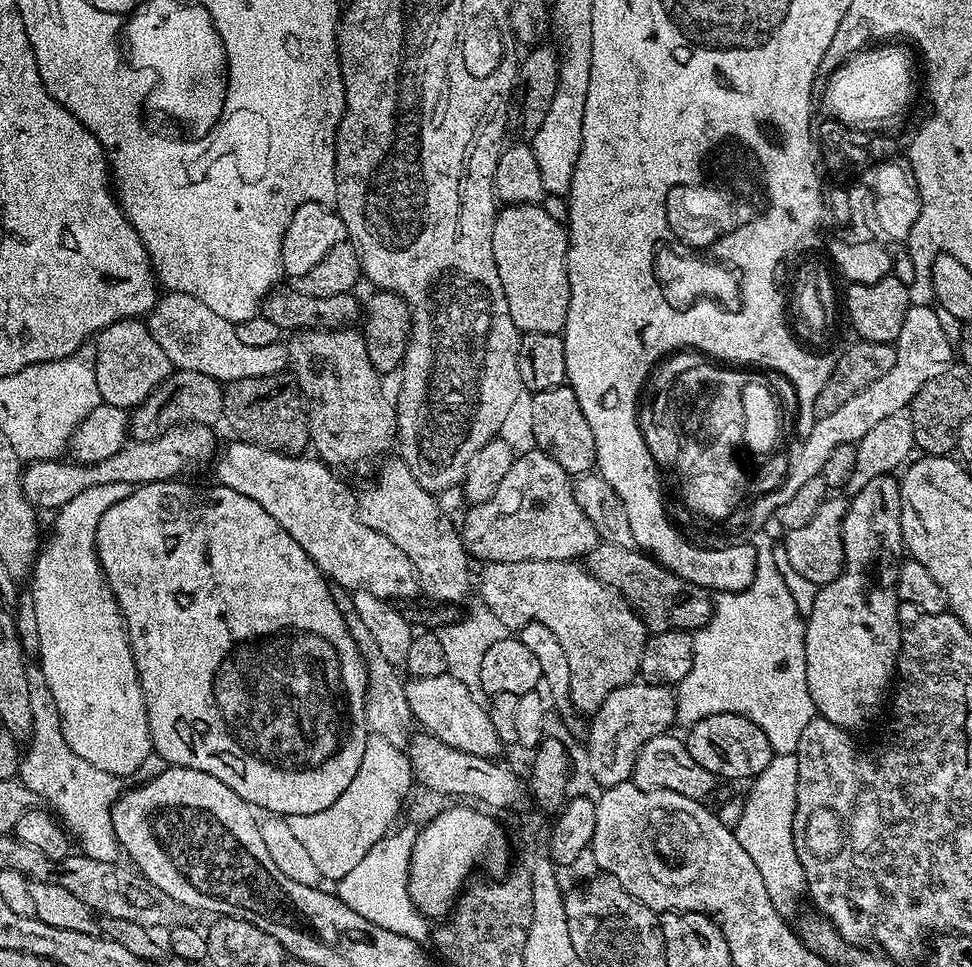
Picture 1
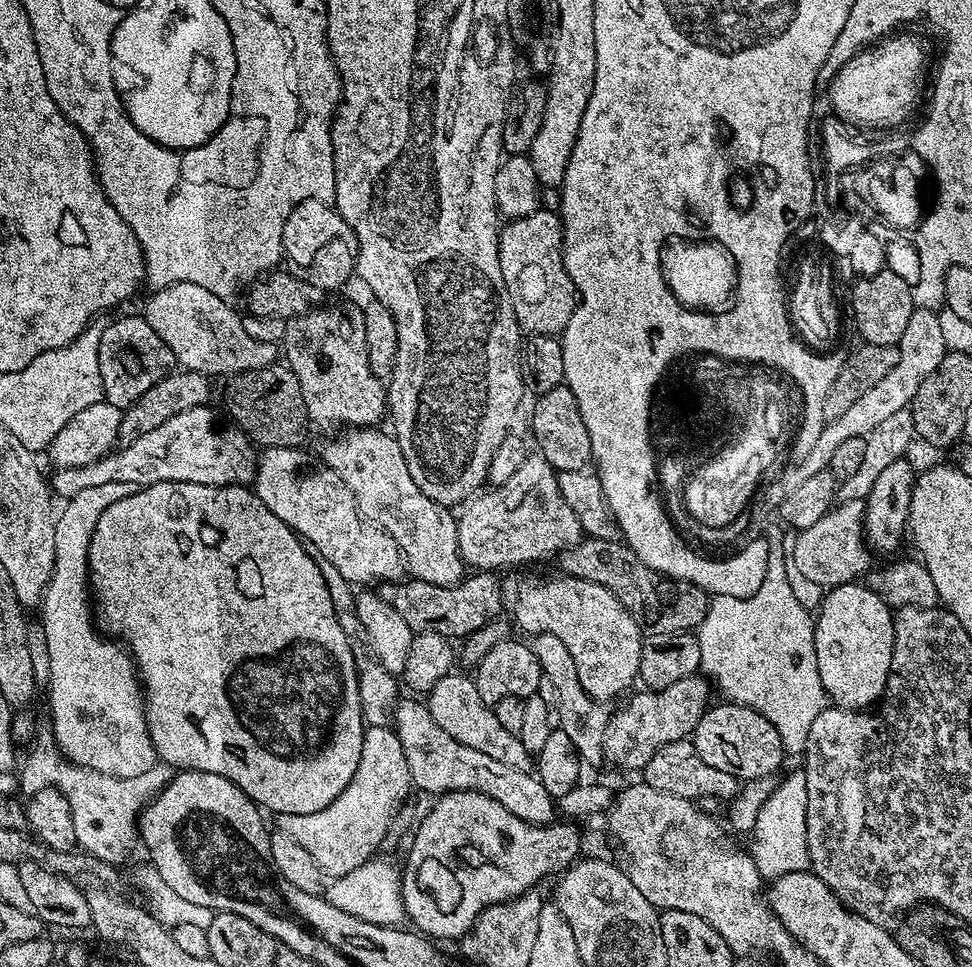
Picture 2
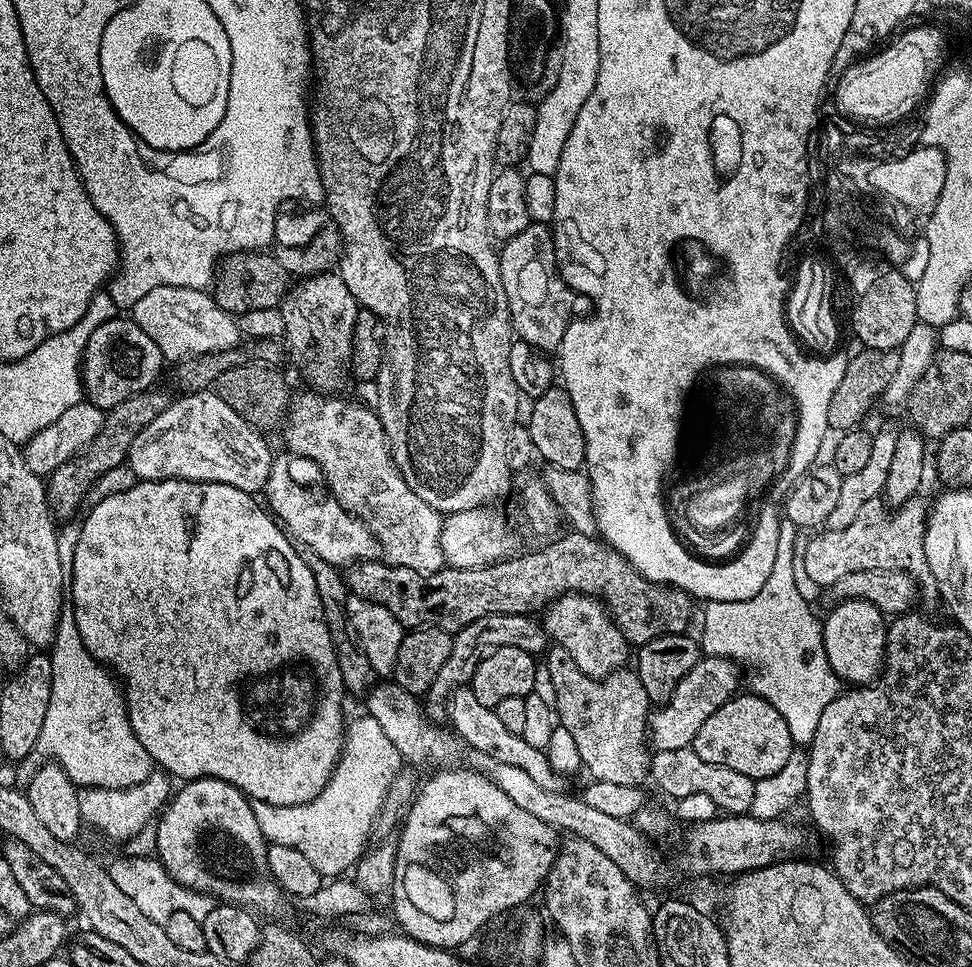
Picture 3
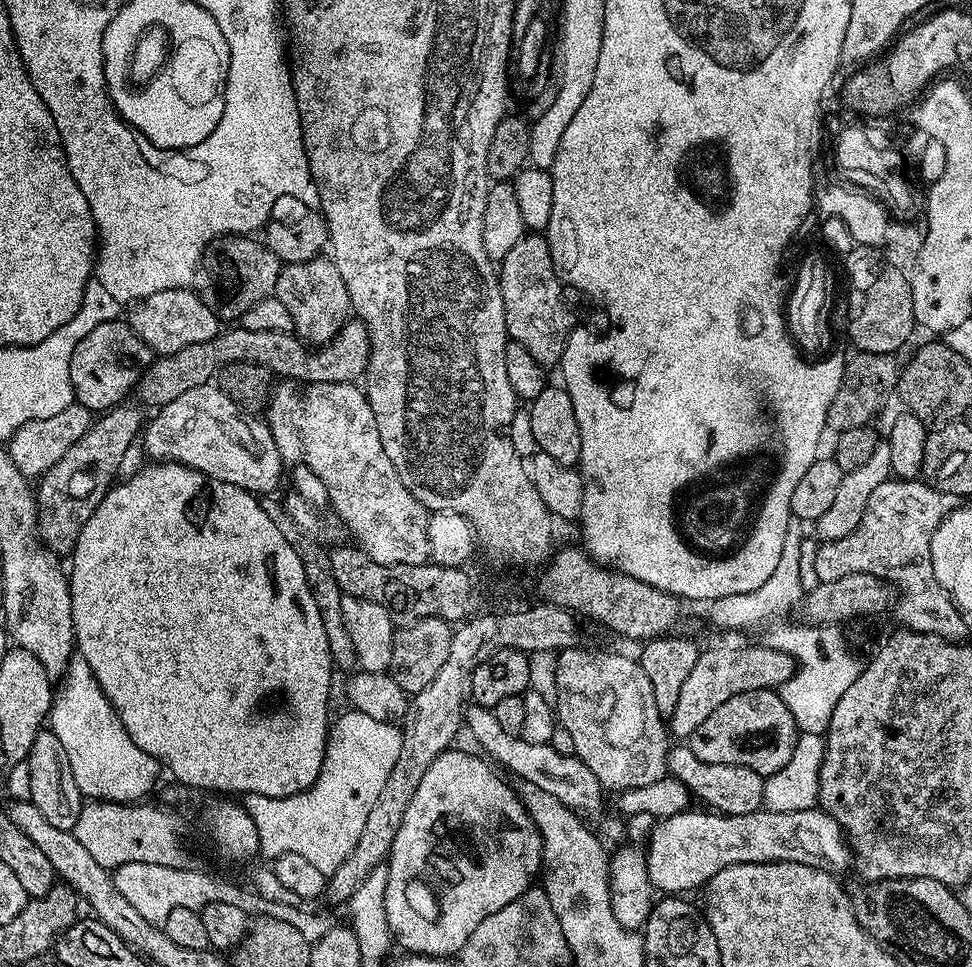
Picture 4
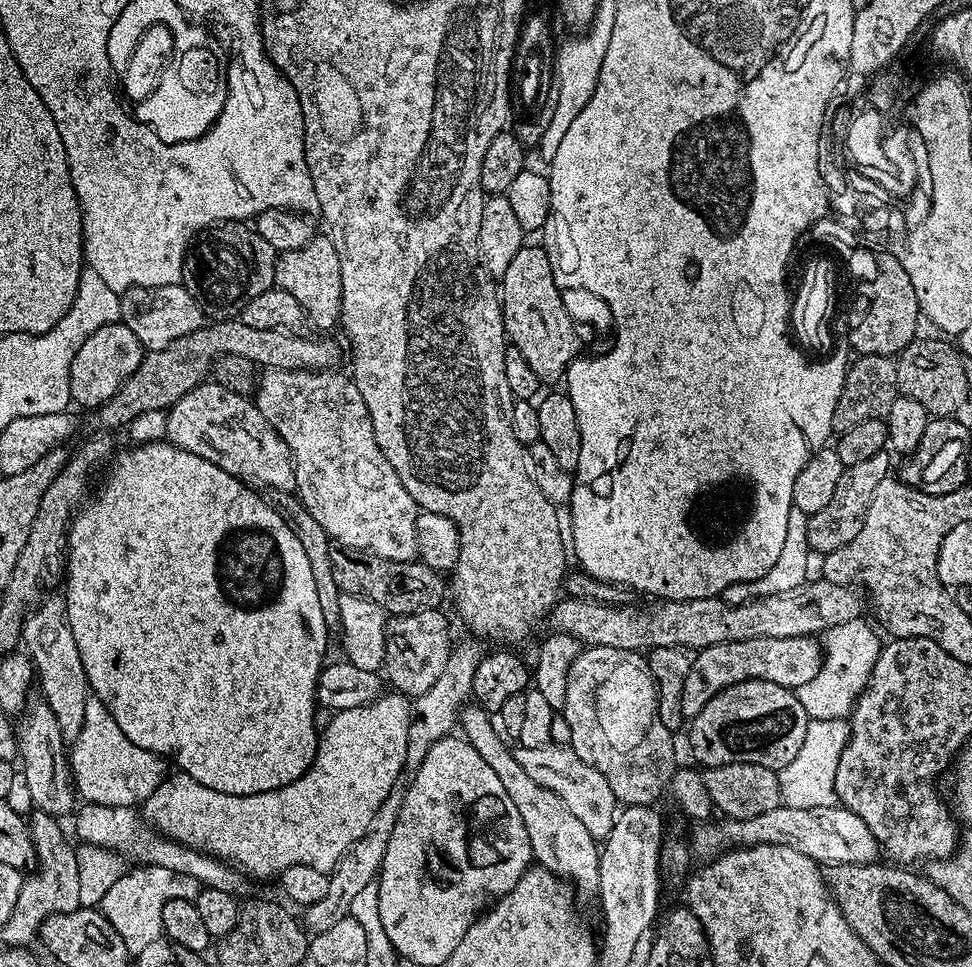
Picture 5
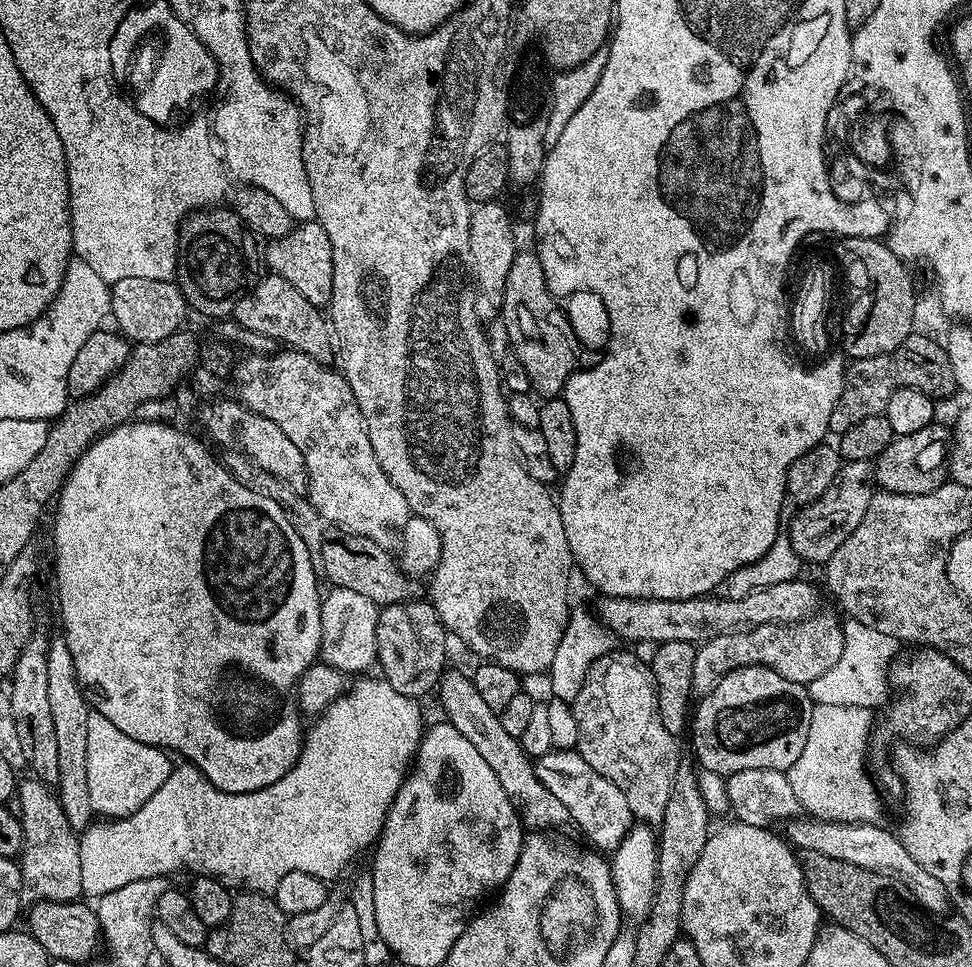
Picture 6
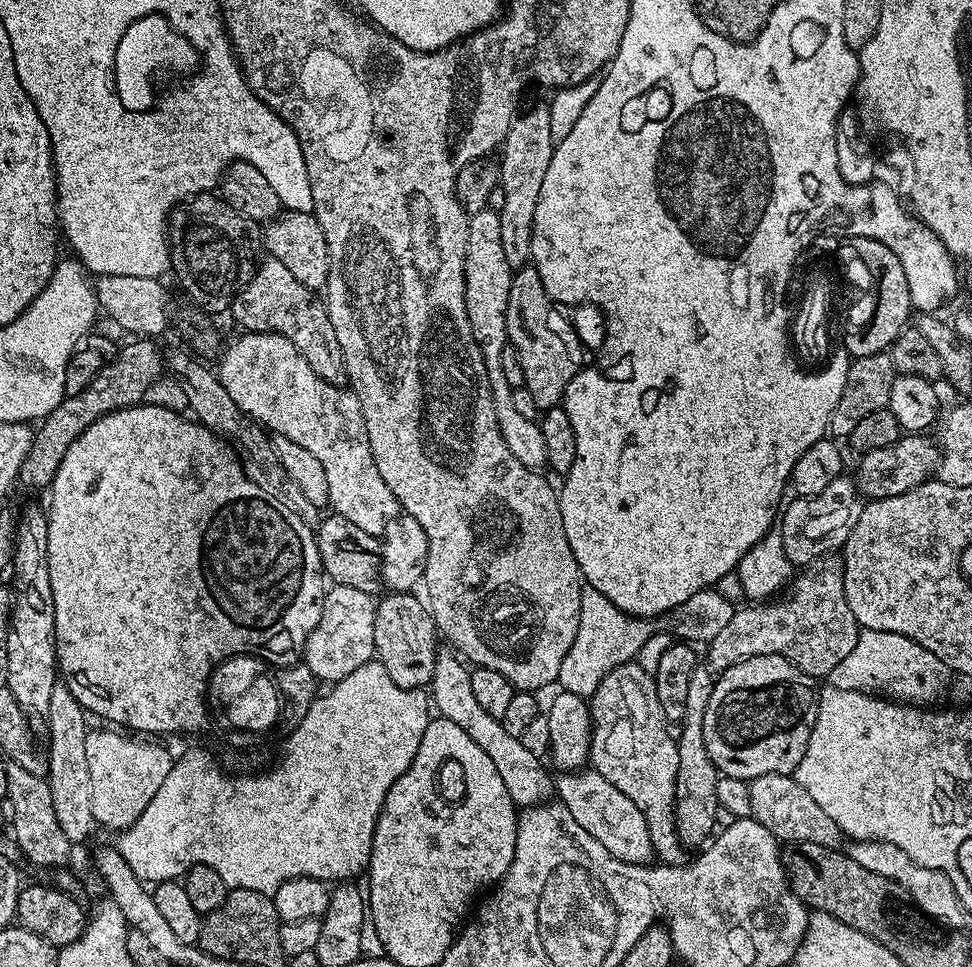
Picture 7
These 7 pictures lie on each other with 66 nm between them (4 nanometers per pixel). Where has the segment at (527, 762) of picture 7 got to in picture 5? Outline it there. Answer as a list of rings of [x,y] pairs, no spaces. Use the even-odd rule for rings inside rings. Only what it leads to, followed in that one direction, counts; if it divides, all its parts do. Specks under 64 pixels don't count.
[[[475,702],[469,703],[460,710],[458,728],[463,739],[468,740],[470,746],[474,746],[474,750],[478,750],[479,756],[490,766],[490,770],[494,770],[494,774],[506,789],[506,795],[513,800],[515,808],[518,809],[518,814],[522,814],[526,834],[530,834],[533,861],[561,878],[577,880],[591,890],[598,889],[601,853],[598,842],[590,834],[590,830],[586,830],[586,826],[582,826],[582,822],[574,818],[574,814],[570,814],[566,802],[562,802],[562,798],[558,798],[554,790],[538,786],[538,782],[534,782],[534,778],[530,778],[530,774],[522,770],[515,751],[504,745],[505,737],[498,731],[490,713]]]

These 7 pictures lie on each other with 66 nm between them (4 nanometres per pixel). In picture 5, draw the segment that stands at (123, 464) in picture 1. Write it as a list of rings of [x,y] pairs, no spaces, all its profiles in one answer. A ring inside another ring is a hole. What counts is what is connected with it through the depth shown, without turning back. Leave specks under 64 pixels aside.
[[[205,382],[190,390],[190,394],[182,397],[175,406],[167,409],[167,416],[168,421],[164,424],[165,430],[168,431],[167,443],[190,454],[198,454],[198,458],[207,458],[222,470],[226,470],[226,474],[239,477],[260,488],[277,488],[283,492],[292,492],[296,488],[296,466],[292,451],[288,449],[284,439],[273,430],[270,422],[262,418],[262,414],[248,396],[234,394],[226,390],[226,386],[215,382]]]

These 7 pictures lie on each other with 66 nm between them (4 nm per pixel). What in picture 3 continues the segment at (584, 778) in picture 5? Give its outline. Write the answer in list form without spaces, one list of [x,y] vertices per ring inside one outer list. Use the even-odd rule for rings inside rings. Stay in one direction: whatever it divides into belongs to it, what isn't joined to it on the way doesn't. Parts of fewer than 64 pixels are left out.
[[[471,687],[453,688],[451,696],[446,701],[446,720],[449,720],[451,731],[468,748],[478,750],[482,754],[490,754],[490,758],[498,758],[498,762],[507,762],[510,766],[518,766],[538,782],[546,790],[561,791],[565,786],[565,777],[560,775],[550,766],[547,754],[543,748],[530,746],[530,742],[523,740],[518,734],[510,734],[506,726],[502,726],[496,709],[482,706],[478,698],[474,698]]]

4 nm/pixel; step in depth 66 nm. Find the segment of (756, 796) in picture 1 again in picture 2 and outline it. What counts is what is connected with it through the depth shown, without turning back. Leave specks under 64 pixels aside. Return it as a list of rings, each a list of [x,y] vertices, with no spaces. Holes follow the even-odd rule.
[[[803,771],[790,773],[781,784],[777,783],[773,787],[772,793],[758,810],[750,835],[750,855],[765,881],[776,880],[782,874],[809,871],[806,846],[806,778]]]

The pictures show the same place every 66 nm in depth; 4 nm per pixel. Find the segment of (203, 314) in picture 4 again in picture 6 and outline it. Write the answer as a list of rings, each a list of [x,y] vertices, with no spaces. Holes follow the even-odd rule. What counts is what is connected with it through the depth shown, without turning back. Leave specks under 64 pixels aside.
[[[134,278],[120,280],[111,285],[112,315],[115,327],[129,341],[136,344],[157,344],[170,334],[181,331],[184,315],[190,312],[190,305],[180,291],[180,285],[172,280],[155,280],[154,278]]]

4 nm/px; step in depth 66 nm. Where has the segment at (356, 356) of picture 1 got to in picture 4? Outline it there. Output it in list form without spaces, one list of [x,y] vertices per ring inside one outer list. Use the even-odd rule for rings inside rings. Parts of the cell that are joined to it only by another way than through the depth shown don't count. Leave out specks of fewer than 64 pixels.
[[[324,254],[312,257],[305,264],[284,264],[274,295],[286,306],[295,335],[309,346],[329,344],[344,329],[352,312],[350,294],[338,274],[336,261]]]

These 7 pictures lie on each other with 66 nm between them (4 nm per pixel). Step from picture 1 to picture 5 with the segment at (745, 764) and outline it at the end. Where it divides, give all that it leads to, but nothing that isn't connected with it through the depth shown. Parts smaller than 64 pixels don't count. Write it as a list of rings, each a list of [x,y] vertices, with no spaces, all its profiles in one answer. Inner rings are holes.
[[[747,680],[724,688],[717,696],[710,698],[710,702],[702,706],[700,713],[691,717],[686,733],[688,732],[688,740],[692,743],[692,756],[697,760],[696,764],[705,769],[726,766],[730,762],[754,762],[754,766],[779,770],[794,762],[798,750],[802,750],[802,738],[806,738],[808,722],[806,710],[793,689],[778,686],[778,682],[769,680]]]

